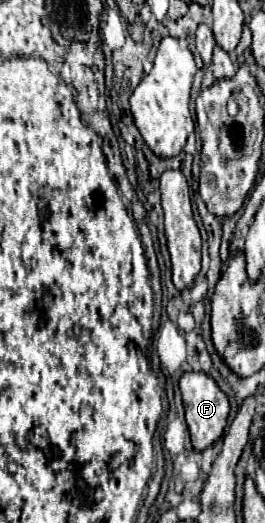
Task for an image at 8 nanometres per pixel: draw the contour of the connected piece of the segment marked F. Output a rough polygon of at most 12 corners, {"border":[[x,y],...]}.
{"border":[[184,372],[192,446],[204,450],[224,434],[230,400],[206,372]]}

